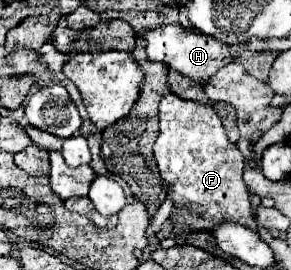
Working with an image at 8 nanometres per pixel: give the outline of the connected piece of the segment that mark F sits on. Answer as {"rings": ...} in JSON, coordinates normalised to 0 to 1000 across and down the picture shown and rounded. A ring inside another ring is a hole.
{"rings":[[[601,348],[560,356],[533,593],[553,659],[574,674],[574,719],[601,748],[588,822],[608,867],[636,852],[732,852],[759,815],[808,815],[863,852],[876,844],[835,674],[842,578],[780,519],[759,437],[732,400]]]}

